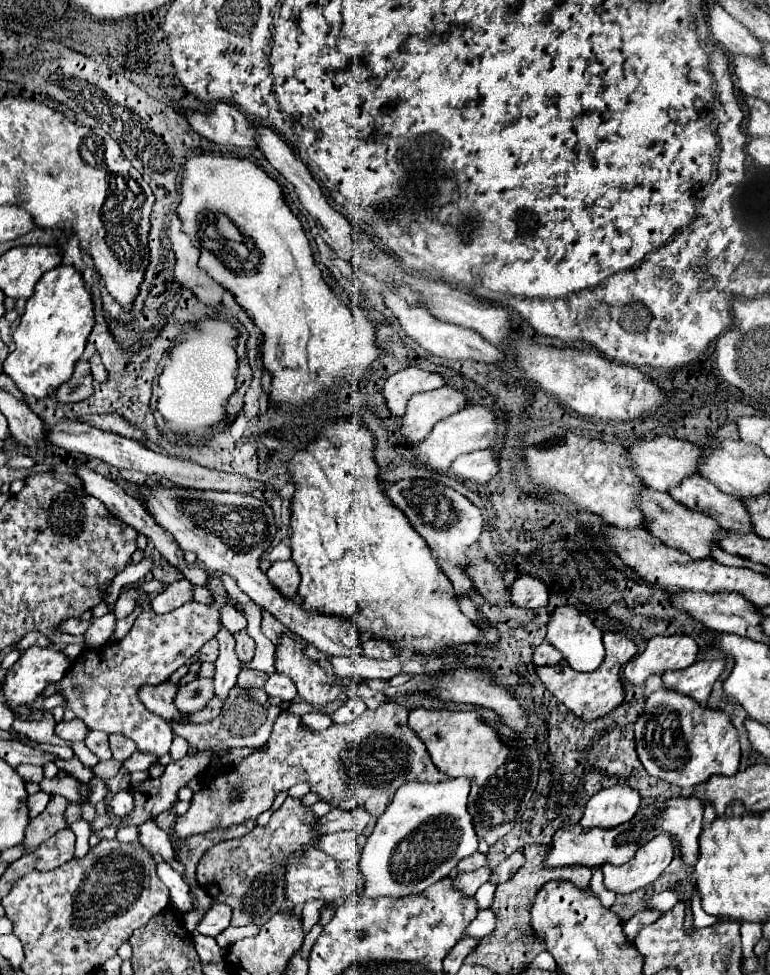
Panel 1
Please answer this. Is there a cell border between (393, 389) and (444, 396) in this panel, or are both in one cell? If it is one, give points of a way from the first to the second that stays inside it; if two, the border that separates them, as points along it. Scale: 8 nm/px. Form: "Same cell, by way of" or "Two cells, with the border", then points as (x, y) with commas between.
Two cells, with the border (400, 418), (405, 414), (407, 403), (413, 395), (425, 391), (433, 391), (433, 389), (438, 389), (439, 387), (443, 387), (443, 385), (446, 384)

